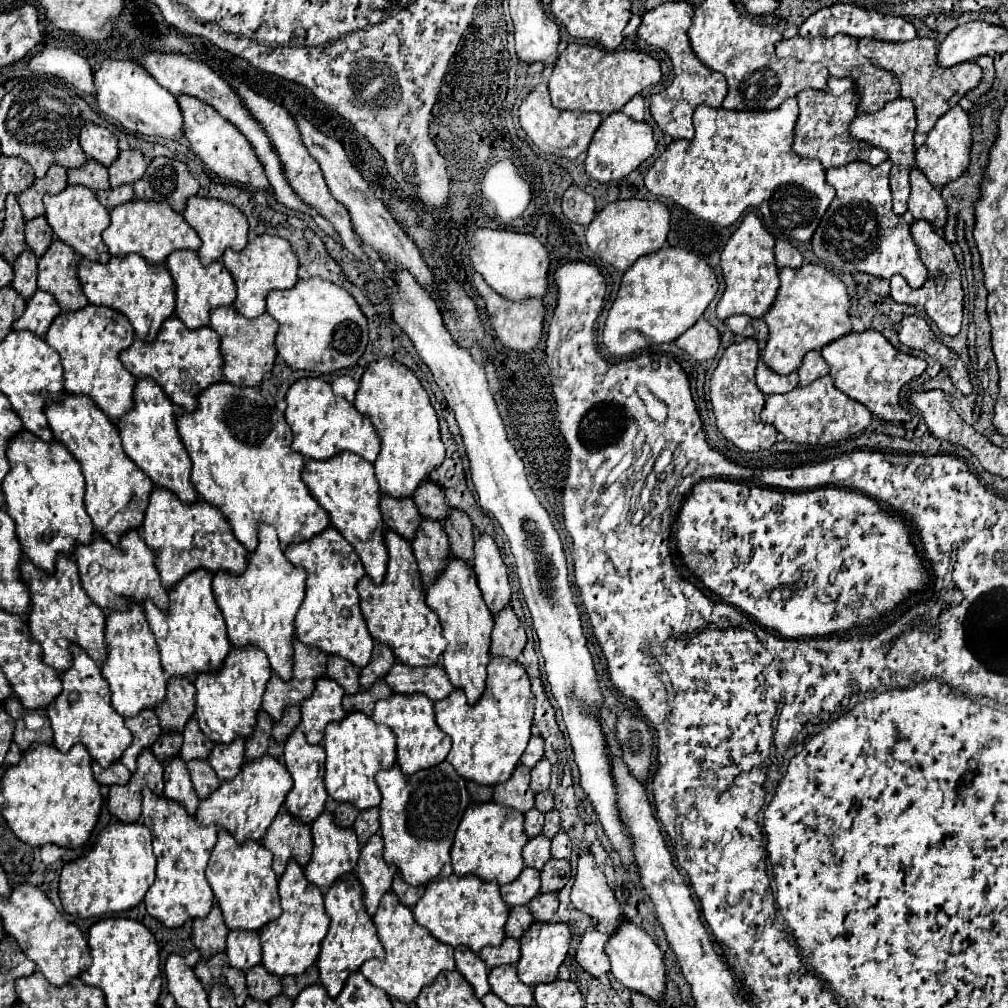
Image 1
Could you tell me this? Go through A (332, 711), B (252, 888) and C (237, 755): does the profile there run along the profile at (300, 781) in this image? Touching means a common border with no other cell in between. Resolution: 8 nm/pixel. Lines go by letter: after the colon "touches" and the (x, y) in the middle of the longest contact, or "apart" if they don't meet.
A: touches (306, 739)
B: apart
C: apart

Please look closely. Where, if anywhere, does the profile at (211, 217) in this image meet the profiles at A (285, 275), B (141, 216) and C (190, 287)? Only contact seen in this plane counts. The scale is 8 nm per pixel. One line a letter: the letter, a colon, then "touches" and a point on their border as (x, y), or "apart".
A: touches (233, 249)
B: touches (193, 229)
C: touches (204, 263)

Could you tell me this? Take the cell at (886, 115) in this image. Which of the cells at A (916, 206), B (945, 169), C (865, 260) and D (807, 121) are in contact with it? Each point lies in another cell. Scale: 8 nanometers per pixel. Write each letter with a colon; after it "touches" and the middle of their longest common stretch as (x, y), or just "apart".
A: touches (909, 186)
B: touches (914, 156)
C: touches (890, 189)
D: touches (865, 141)

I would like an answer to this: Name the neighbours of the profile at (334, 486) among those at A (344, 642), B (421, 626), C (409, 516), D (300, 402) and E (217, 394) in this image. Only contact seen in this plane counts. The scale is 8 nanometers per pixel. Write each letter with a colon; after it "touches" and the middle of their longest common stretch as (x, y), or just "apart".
A: touches (351, 545)
B: touches (386, 563)
C: touches (380, 511)
D: touches (338, 453)
E: touches (312, 495)

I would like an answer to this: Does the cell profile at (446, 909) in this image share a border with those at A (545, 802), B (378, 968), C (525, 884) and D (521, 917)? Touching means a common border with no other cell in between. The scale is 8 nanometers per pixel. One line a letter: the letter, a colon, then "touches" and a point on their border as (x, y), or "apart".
A: apart
B: touches (429, 930)
C: touches (502, 897)
D: touches (506, 921)

